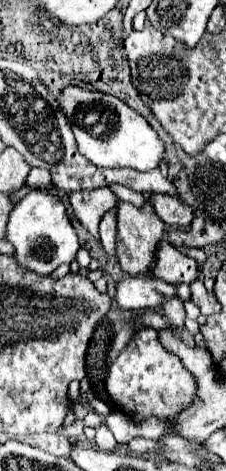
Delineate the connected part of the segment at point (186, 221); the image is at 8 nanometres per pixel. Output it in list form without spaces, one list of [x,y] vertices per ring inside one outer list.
[[[158,193],[152,195],[150,203],[154,205],[158,217],[162,217],[162,221],[168,227],[188,227],[192,223],[192,207],[184,203],[180,197]]]

